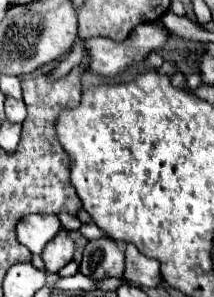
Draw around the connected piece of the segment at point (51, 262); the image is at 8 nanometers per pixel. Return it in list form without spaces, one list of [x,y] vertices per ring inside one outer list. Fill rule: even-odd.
[[[62,227],[62,231],[58,231],[56,239],[52,239],[44,251],[42,251],[42,261],[46,271],[50,273],[58,273],[66,263],[72,261],[74,255],[74,239],[70,237],[70,233]]]

